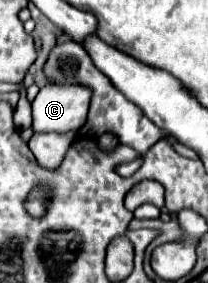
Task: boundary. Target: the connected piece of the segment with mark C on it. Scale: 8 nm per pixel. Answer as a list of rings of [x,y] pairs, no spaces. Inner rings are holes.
[[[49,83],[45,85],[31,103],[33,129],[41,133],[49,131],[71,131],[79,129],[87,121],[91,101],[91,87]]]

